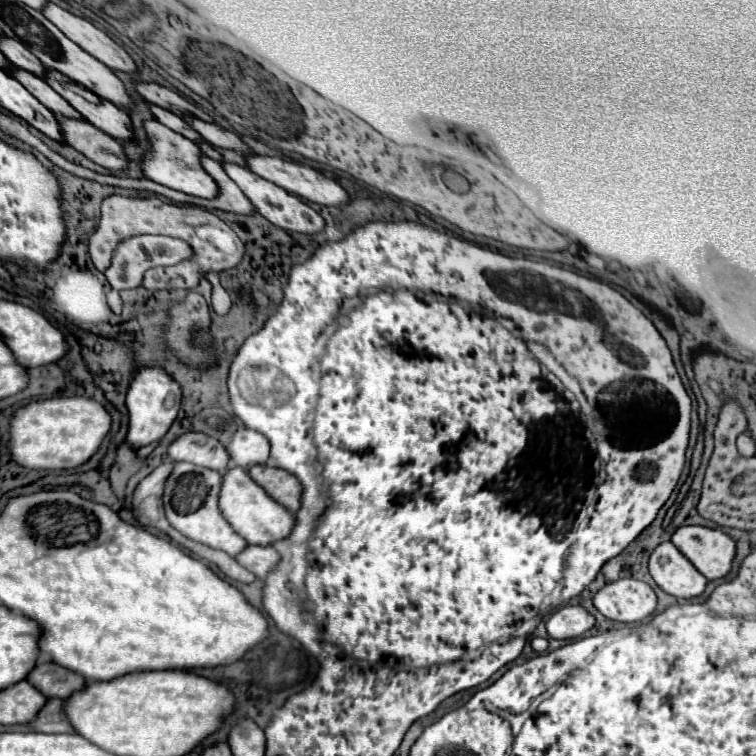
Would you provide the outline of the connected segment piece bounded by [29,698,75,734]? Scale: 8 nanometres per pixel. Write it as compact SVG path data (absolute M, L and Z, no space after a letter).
M53 698L45 704L45 708L37 714L37 718L33 720L33 724L29 724L35 732L45 732L45 734L73 734L73 726L69 724L67 716L65 716L65 702L61 702L59 698Z

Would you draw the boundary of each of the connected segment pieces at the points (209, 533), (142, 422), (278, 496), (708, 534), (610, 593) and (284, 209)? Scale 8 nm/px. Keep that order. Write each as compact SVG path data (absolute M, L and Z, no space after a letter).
M181 462L175 466L173 474L169 476L169 482L165 484L163 504L165 504L169 524L173 524L181 534L185 534L187 538L193 538L195 542L201 542L211 548L223 550L231 556L237 556L249 544L245 538L241 538L231 528L231 524L223 518L223 514L219 510L221 482L223 482L223 474L203 468L203 466L195 466L191 462Z
M161 366L139 368L135 378L131 380L131 386L127 392L127 408L129 408L127 442L131 446L133 444L147 446L155 440L161 440L181 410L181 398L183 398L183 390L181 390L179 382L175 382L171 378L171 374L165 372L165 368L161 368Z
M255 466L251 468L249 474L253 476L253 480L259 482L259 486L263 486L269 492L269 496L285 504L287 510L297 512L301 508L303 486L287 470L275 468L275 466Z
M681 526L671 542L707 580L717 580L729 574L735 558L735 542L725 532L705 526Z
M621 578L605 584L593 598L595 608L617 622L641 622L655 612L657 596L653 588L635 578Z
M223 164L223 166L225 166L225 172L239 184L243 194L257 206L257 212L261 216L265 216L269 222L273 222L275 226L279 226L283 230L291 230L291 232L303 232L303 234L323 232L323 228L325 228L323 216L317 210L313 210L309 204L305 204L299 196L279 188L277 184L273 184L265 178L259 178L257 174L253 174L251 170L247 170L243 166L237 166L237 164Z

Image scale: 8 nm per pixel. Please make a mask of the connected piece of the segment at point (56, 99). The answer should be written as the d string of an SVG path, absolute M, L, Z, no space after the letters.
M17 68L17 74L11 74L13 78L17 78L37 100L41 100L51 112L59 114L59 116L65 116L65 118L77 118L77 120L85 120L73 106L69 106L69 102L59 96L51 86L45 84L45 80L37 78L37 76L29 76L25 70Z

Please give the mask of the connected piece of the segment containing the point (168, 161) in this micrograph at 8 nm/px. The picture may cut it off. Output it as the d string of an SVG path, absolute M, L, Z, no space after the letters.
M151 120L151 122L145 122L145 130L147 132L153 132L155 140L153 140L153 152L145 156L145 162L143 162L143 170L145 174L167 186L167 188L173 188L173 190L179 190L179 192L185 192L185 194L191 194L191 196L199 196L199 198L215 198L219 196L219 184L207 174L207 170L203 168L201 164L201 158L205 156L203 150L189 138L173 132L171 128L159 124L157 120Z

